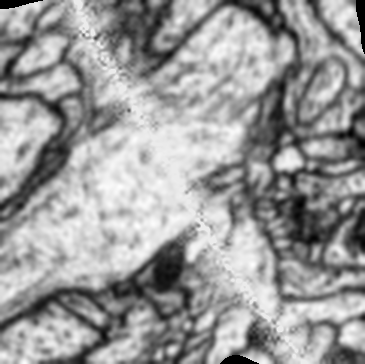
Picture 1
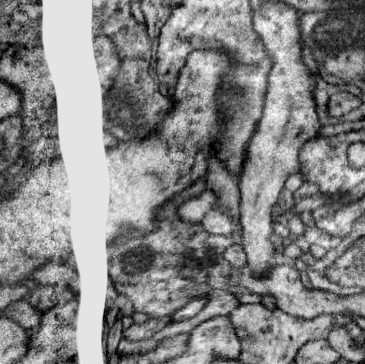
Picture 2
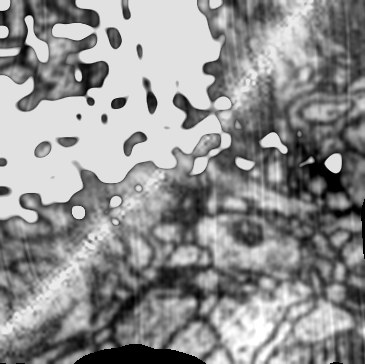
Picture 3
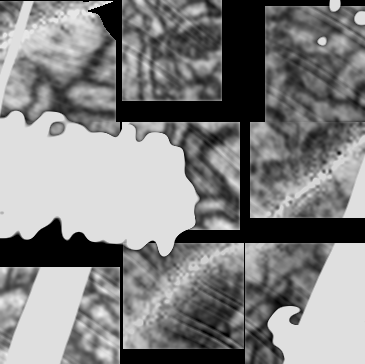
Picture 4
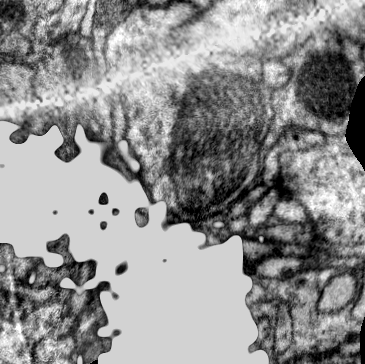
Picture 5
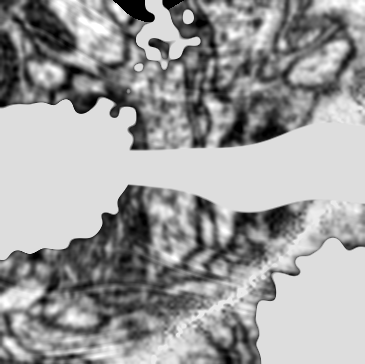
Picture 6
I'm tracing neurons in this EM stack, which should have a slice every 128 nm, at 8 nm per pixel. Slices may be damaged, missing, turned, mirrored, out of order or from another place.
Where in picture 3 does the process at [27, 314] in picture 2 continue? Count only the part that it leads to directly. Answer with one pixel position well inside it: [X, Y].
[9, 279]

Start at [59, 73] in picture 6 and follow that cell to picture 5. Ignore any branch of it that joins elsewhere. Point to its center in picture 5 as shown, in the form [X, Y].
[275, 76]

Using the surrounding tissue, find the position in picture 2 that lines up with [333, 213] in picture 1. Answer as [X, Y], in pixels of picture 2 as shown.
[332, 236]

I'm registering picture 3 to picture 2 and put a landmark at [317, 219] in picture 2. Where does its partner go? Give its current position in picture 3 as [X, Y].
[321, 175]

